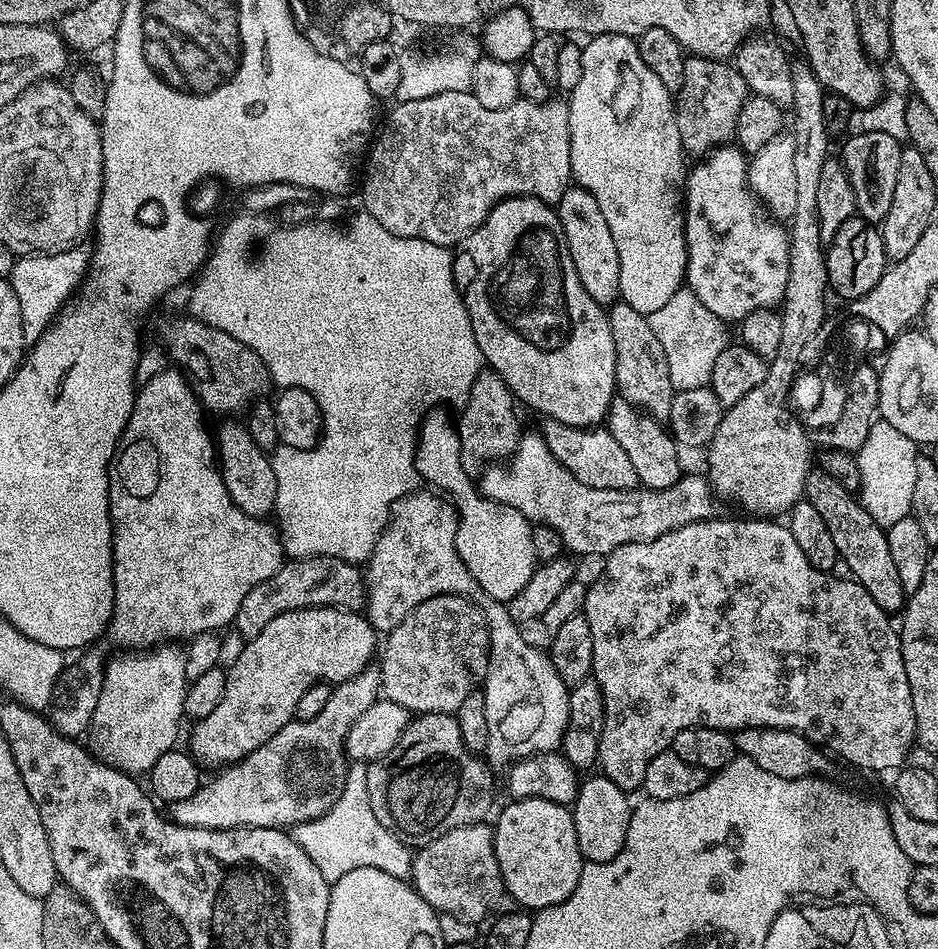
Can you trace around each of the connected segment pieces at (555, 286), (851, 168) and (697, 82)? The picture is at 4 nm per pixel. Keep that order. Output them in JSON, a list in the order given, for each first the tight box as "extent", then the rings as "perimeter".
[{"extent":[462,196,616,428],"perimeter":[[[512,196],[503,200],[490,210],[490,214],[476,227],[462,242],[462,249],[472,263],[472,277],[468,285],[463,285],[462,295],[464,305],[470,314],[470,326],[474,330],[474,338],[478,338],[478,350],[482,350],[485,365],[496,372],[506,382],[521,405],[528,408],[537,408],[541,417],[557,420],[559,424],[574,426],[575,428],[590,428],[599,425],[608,415],[608,408],[612,405],[616,390],[616,355],[614,354],[614,334],[608,321],[607,311],[582,286],[578,278],[578,270],[574,270],[574,262],[570,262],[570,250],[566,250],[566,238],[562,234],[560,220],[556,216],[555,207],[543,204],[533,196]]]},{"extent":[842,134,901,225],"perimeter":[[[851,134],[844,144],[842,163],[850,178],[854,192],[854,202],[859,219],[869,224],[879,225],[890,214],[890,202],[894,202],[894,186],[898,182],[898,162],[901,141],[890,138],[890,134]]]},{"extent":[674,55,749,158],"perimeter":[[[689,55],[684,61],[682,86],[674,96],[676,125],[685,153],[700,158],[713,148],[727,145],[735,137],[738,114],[749,95],[742,74],[731,63]]]}]

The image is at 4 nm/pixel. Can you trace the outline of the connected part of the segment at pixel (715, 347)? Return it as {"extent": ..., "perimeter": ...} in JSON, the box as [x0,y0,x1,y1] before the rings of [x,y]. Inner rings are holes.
{"extent":[648,288,730,391],"perimeter":[[[681,288],[674,298],[648,315],[650,330],[657,335],[666,353],[667,369],[673,391],[699,389],[711,383],[715,359],[730,342],[727,323],[710,312],[687,288]]]}

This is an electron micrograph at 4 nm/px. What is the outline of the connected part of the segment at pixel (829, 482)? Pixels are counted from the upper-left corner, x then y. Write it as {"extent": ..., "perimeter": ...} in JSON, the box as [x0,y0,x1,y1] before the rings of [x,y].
{"extent":[803,467,906,613],"perimeter":[[[813,467],[809,471],[804,483],[803,499],[808,500],[810,506],[818,510],[822,522],[826,522],[830,538],[834,538],[837,557],[852,571],[849,572],[851,579],[861,584],[884,612],[899,613],[906,603],[906,594],[902,590],[902,582],[898,582],[898,570],[890,555],[887,531],[877,524],[859,499],[846,490],[840,479],[832,478],[820,467]]]}

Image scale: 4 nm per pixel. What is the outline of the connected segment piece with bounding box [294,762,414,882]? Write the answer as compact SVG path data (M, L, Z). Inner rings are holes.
M353 763L348 769L348 780L336 805L318 818L295 825L294 835L298 846L310 854L310 862L314 862L314 866L322 870L322 878L330 882L342 878L342 874L350 870L358 870L358 866L374 866L401 878L411 873L413 849L408 849L411 847L401 837L378 822L368 801L367 773L367 763Z

